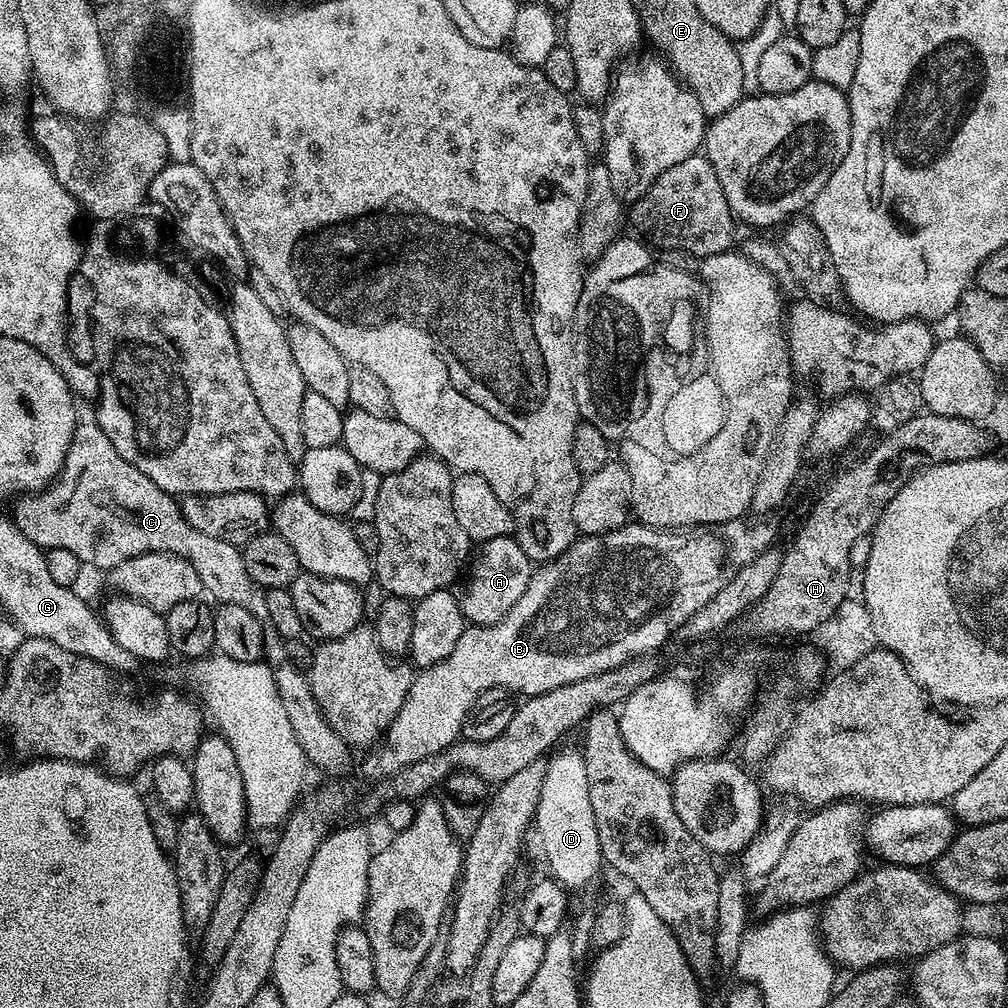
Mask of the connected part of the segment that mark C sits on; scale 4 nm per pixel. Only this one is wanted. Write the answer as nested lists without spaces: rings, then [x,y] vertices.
[[[94,422],[77,423],[70,450],[56,479],[43,490],[25,495],[21,500],[24,501],[16,508],[14,523],[22,534],[40,549],[70,550],[70,554],[78,554],[81,565],[88,567],[89,564],[90,567],[101,570],[113,568],[118,566],[118,562],[126,562],[130,558],[151,552],[180,556],[197,570],[205,591],[209,595],[212,593],[213,601],[242,606],[262,622],[268,619],[264,592],[251,580],[241,549],[237,545],[222,542],[221,539],[211,538],[190,526],[173,493],[164,492],[149,476],[142,474],[130,462],[126,462],[126,458],[122,458],[122,454],[114,450],[114,442],[110,442],[110,438],[106,438],[104,431]]]

